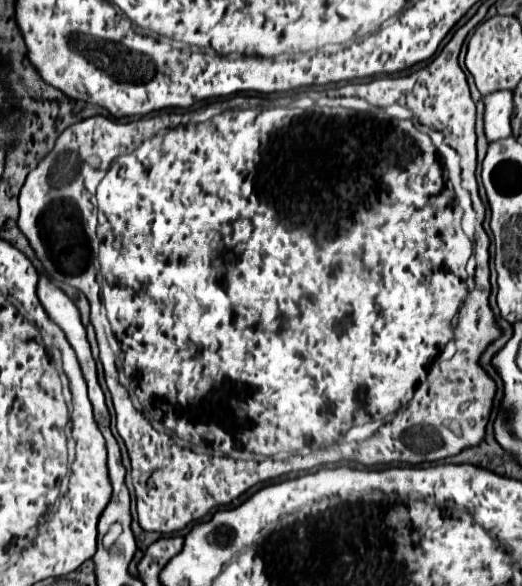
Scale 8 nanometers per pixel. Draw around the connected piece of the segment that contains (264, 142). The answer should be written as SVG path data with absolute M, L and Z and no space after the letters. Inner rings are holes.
M459 28L459 30L457 30L457 32L455 32L455 34L453 34L453 38L451 38L451 40L449 40L449 42L447 42L447 44L445 44L445 48L443 48L443 50L441 50L441 52L439 52L439 56L437 56L437 58L435 58L435 60L433 60L433 62L431 62L431 64L427 64L427 66L423 66L423 68L421 68L421 70L417 70L417 72L413 72L413 74L409 74L409 76L399 76L399 75L396 75L396 76L384 76L384 77L376 77L376 78L374 78L374 79L373 79L373 80L371 80L371 81L368 81L368 82L359 82L359 83L358 83L358 82L357 82L357 83L354 83L354 82L349 82L349 83L347 83L347 84L345 84L345 85L344 85L344 86L342 86L342 87L339 87L339 88L332 88L332 89L326 89L326 90L323 90L323 91L322 91L322 90L321 90L321 91L315 91L315 90L314 90L314 89L310 89L310 90L308 90L308 91L307 91L307 93L306 93L306 92L300 92L300 93L299 93L299 94L298 94L298 95L295 95L295 96L292 96L292 97L291 97L291 101L290 101L290 96L284 96L284 97L283 97L283 102L282 102L282 97L281 97L281 99L274 99L274 100L270 100L270 99L269 99L269 100L268 100L268 99L267 99L267 98L265 98L265 106L260 106L260 107L259 107L259 106L258 106L258 105L257 105L257 106L256 106L256 107L254 107L254 106L252 106L252 107L251 107L251 108L249 108L249 110L239 110L239 108L233 108L233 110L225 110L225 112L221 112L221 114L217 114L217 116L213 116L213 118L209 118L209 120L207 120L207 122L201 122L201 124L195 124L195 122L189 122L189 120L183 120L183 116L173 116L173 122L177 122L177 124L175 124L175 126L173 126L173 128L171 128L171 124L169 124L169 128L167 128L167 130L165 130L165 126L167 126L167 122L165 122L165 124L161 124L161 118L159 118L159 122L157 122L157 120L155 120L155 118L151 118L151 120L149 120L149 118L147 118L147 120L139 120L139 122L129 122L129 123L121 123L121 122L118 122L118 121L117 121L117 120L116 120L116 119L114 119L114 118L109 118L109 117L107 117L107 116L103 116L103 115L95 115L95 116L91 116L91 118L87 118L87 120L81 120L81 122L77 122L77 124L73 124L73 126L69 126L69 128L67 128L67 130L65 130L65 132L63 132L63 134L61 134L61 136L59 136L59 138L57 138L57 142L55 142L55 148L53 148L53 150L51 150L51 152L49 152L49 154L47 154L47 156L45 156L45 158L43 158L43 160L41 160L41 162L39 162L39 166L37 166L37 168L35 168L35 170L31 170L31 172L29 172L29 176L27 176L27 180L25 180L25 186L23 186L23 188L21 188L21 194L19 194L19 208L21 208L21 214L19 214L19 220L17 220L17 224L19 224L19 230L21 230L21 232L23 232L23 234L25 234L25 236L27 236L27 240L29 240L29 244L31 244L31 248L33 248L33 250L35 250L35 254L37 254L37 258L39 258L39 260L41 260L41 264L43 264L43 266L45 266L45 272L47 272L47 276L49 276L49 278L51 278L51 280L55 280L55 282L65 282L65 284L69 284L69 286L73 286L73 288L77 288L77 290L81 290L81 292L83 292L83 294L85 294L85 296L87 296L87 300L89 300L89 304L91 304L91 324L93 324L93 326L95 326L95 332L97 332L97 342L99 342L99 358L101 358L101 362L103 362L103 368L105 368L105 382L107 382L107 388L109 388L109 392L111 392L111 396L113 396L113 404L115 404L115 412L117 412L117 430L119 430L119 436L121 436L121 438L123 438L123 442L125 442L125 446L127 446L127 452L129 452L129 458L131 458L131 466L133 466L133 470L131 470L131 476L133 476L133 486L135 486L135 496L137 496L137 516L139 516L139 526L141 526L141 528L143 528L143 530L149 530L149 532L161 532L161 534L173 534L173 532L177 532L177 530L183 530L183 528L185 528L185 526L187 526L187 524L191 524L191 522L199 522L199 520L203 520L203 518L205 518L205 516L207 516L207 514L209 514L209 512L211 512L211 510L213 510L213 508L219 508L219 506L227 506L227 504L231 504L231 502L233 502L233 500L235 500L235 498L237 498L237 496L239 496L239 494L243 494L243 492L247 492L247 490L249 490L249 488L251 488L251 486L255 486L255 484L259 484L259 482L265 482L265 480L271 480L271 478L277 478L277 476L283 476L283 475L285 475L285 474L288 474L288 473L290 473L290 472L301 472L301 471L308 471L308 472L309 472L309 471L312 471L312 470L314 470L314 469L317 469L317 468L320 468L320 467L323 467L323 466L326 466L326 465L328 465L328 464L333 464L333 462L339 462L339 460L353 460L353 462L359 462L359 464L363 464L363 466L377 466L377 464L393 464L393 462L407 462L407 464L409 464L409 462L411 462L411 464L419 464L419 462L435 462L435 460L441 460L441 458L447 458L447 456L455 456L455 454L457 454L457 452L461 452L461 450L465 450L465 448L469 448L469 446L477 446L477 444L479 444L479 442L481 442L481 440L483 440L483 436L485 436L485 426L487 426L487 420L489 420L489 412L491 412L491 402L493 402L493 394L495 394L495 382L493 382L493 380L491 380L491 378L489 378L489 376L487 376L487 374L485 374L485 370L481 370L481 368L479 368L479 364L477 364L477 360L479 360L479 354L481 354L481 352L483 352L483 350L485 350L485 348L487 348L487 344L489 344L489 342L493 342L493 340L495 340L495 338L497 338L497 336L499 336L499 328L497 328L497 324L495 324L495 320L493 320L493 312L491 312L491 308L489 308L489 290L491 290L491 284L489 284L489 246L490 246L490 241L489 241L489 236L487 236L487 232L485 232L485 230L483 230L483 226L481 226L481 222L483 222L483 204L481 204L481 198L479 198L479 192L477 192L477 180L475 180L475 164L477 164L477 152L475 152L475 140L477 140L477 138L475 138L475 104L473 104L473 100L471 100L471 96L469 96L469 86L467 86L467 80L465 80L465 74L463 74L463 70L461 70L461 66L459 66L459 50L461 50L461 44L463 44L463 40L465 40L465 36L467 36L467 28ZM311 106L329 106L329 108L331 108L331 110L343 110L343 112L341 112L341 114L335 114L335 112L329 112L329 108L319 108L319 112L309 112L309 110L311 110ZM399 119L416 119L416 120L419 120L419 124L425 124L425 126L435 126L435 128L437 128L437 130L439 130L439 132L443 132L443 136L445 136L445 142L447 142L447 144L449 144L449 146L451 146L451 148L455 148L455 152L457 152L457 154L459 154L459 156L461 156L461 178L463 178L463 188L467 188L467 190L469 190L469 192L471 192L471 196L473 196L473 208L475 208L475 212L477 212L477 218L476 218L476 219L477 219L477 220L479 220L479 224L477 224L477 230L475 230L475 242L473 242L473 244L475 244L475 254L472 254L472 256L471 256L471 240L469 240L469 238L467 238L467 236L465 236L465 232L463 232L463 228L461 228L461 216L463 216L463 210L461 210L461 206L457 206L457 202L455 202L455 198L453 198L453 192L449 192L449 190L447 190L447 172L445 172L445 166L443 166L443 160L441 160L441 156L439 156L439 152L437 152L437 148L435 148L435 146L433 146L433 142L431 142L431 138L429 138L429 136L427 136L427 134L423 134L423 132L419 132L419 130L417 130L417 128L415 128L415 126L413 126L413 122L411 122L411 120L399 120ZM135 140L141 140L141 144L139 144L139 146L137 146L137 148L135 148L135 150L133 150L133 152L127 152L127 154L121 154L121 152L123 152L123 150L131 150L131 146L129 146L129 144L135 144ZM95 188L97 188L97 200L99 200L99 228L97 228L97 208L95 208L95 202L93 202L93 194L95 194ZM95 228L97 228L97 236L99 236L99 240L101 240L101 246L99 246L99 262L101 262L101 273L100 273L100 264L97 264L97 258L95 258L95 254L93 254L93 248L91 248L91 242L93 242L93 238L95 238ZM385 264L387 264L387 266L389 266L389 264L391 264L391 272L387 272L387 274L385 274ZM98 274L101 274L101 276L103 276L103 284L102 284L102 283L101 283L101 284L100 284L100 285L101 285L101 295L100 295L100 298L99 298L99 282L97 282L97 275L98 275ZM457 310L459 310L459 313L458 313L458 316L457 316L457 326L455 326L455 338L453 338L453 318L455 318L455 314L457 314ZM445 340L447 340L447 342L448 342L448 343L447 343L447 344L446 344L446 345L452 345L452 348L456 348L456 346L457 346L457 352L455 352L455 356L453 356L453 358L451 358L451 360L449 360L449 362L441 362L441 376L439 376L439 378L437 378L437 374L439 374L439 373L440 373L440 367L439 367L439 363L438 363L438 362L437 362L437 361L435 361L435 362L434 362L434 363L432 363L432 365L431 365L431 362L433 362L433 360L435 360L435 358L437 358L437 356L439 356L439 354L441 354L441 352L443 352L443 348L445 348ZM118 347L119 347L119 350L120 350L120 352L121 352L121 356L122 356L122 364L121 364L121 371L120 371L120 372L119 372L119 366L117 366L117 362L115 362L115 356L116 356L116 350L117 350L117 348L118 348ZM132 396L137 396L137 398L139 398L139 400L141 400L141 404L143 404L143 406L145 406L145 410L149 410L149 414L151 414L151 416L153 416L153 418L155 418L155 420L157 420L157 422L161 422L161 424L163 424L163 426L165 426L165 428L167 428L167 430L169 430L169 432L173 432L173 434L177 434L177 436L179 436L179 438L185 438L185 440L189 440L189 442L193 442L193 444L198 444L198 445L197 445L197 446L196 446L196 450L193 450L193 449L192 449L192 448L191 448L191 447L189 447L189 446L187 446L187 447L181 447L181 446L177 446L177 444L175 444L175 442L173 442L173 438L171 438L171 436L169 436L169 434L168 434L168 433L166 433L166 431L165 431L165 430L162 430L162 429L155 429L155 428L153 428L153 426L151 426L151 419L150 419L150 415L149 415L149 417L146 417L146 415L145 415L145 413L144 413L144 412L143 412L143 411L142 411L142 410L141 410L141 409L138 409L138 408L136 408L136 407L135 407L135 406L133 406L133 402L132 402ZM391 412L393 412L393 416L391 416L391 422L387 422L387 424L383 424L383 426L381 426L381 428L379 428L379 430L377 430L377 434L373 434L373 436L371 436L371 438L367 438L367 440L363 440L363 442L359 442L359 444L357 444L357 442L355 442L355 444L350 444L350 442L349 442L349 440L345 440L345 432L347 432L347 430L349 430L349 428L351 428L351 426L355 426L355 420L357 420L357 424L363 424L363 422L371 422L371 420L381 420L381 418L385 418L385 416L389 416L389 414L391 414ZM455 422L457 422L457 424L459 424L459 426L461 426L461 432L457 432L457 430L455 430L455 428L453 428L453 424L455 424ZM203 426L209 426L209 428L215 428L215 432L219 432L219 434L215 434L215 436L209 436L209 434L207 434L207 436L205 436L205 434L199 434L199 436L191 436L191 432L197 432L197 430L201 430L201 428L203 428Z

